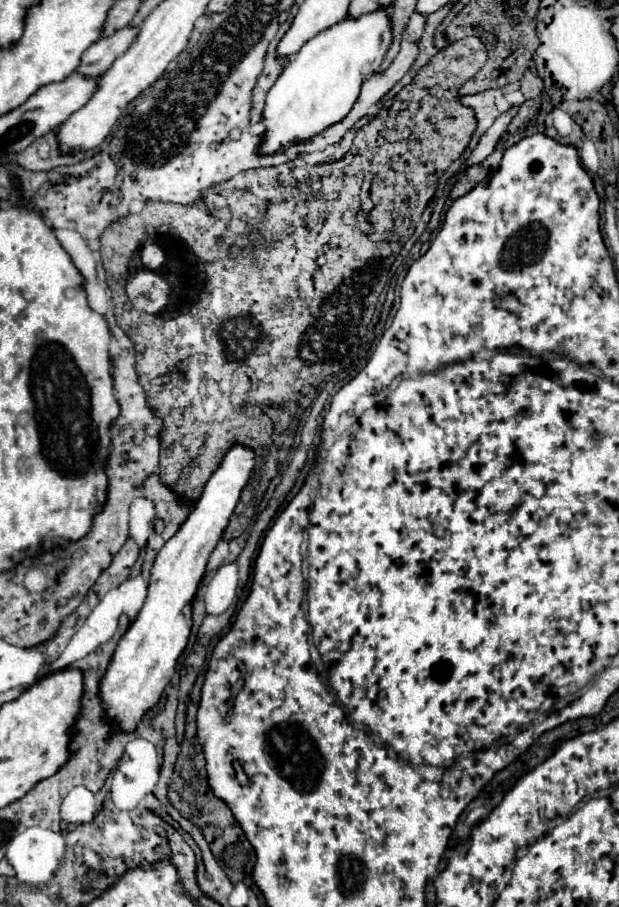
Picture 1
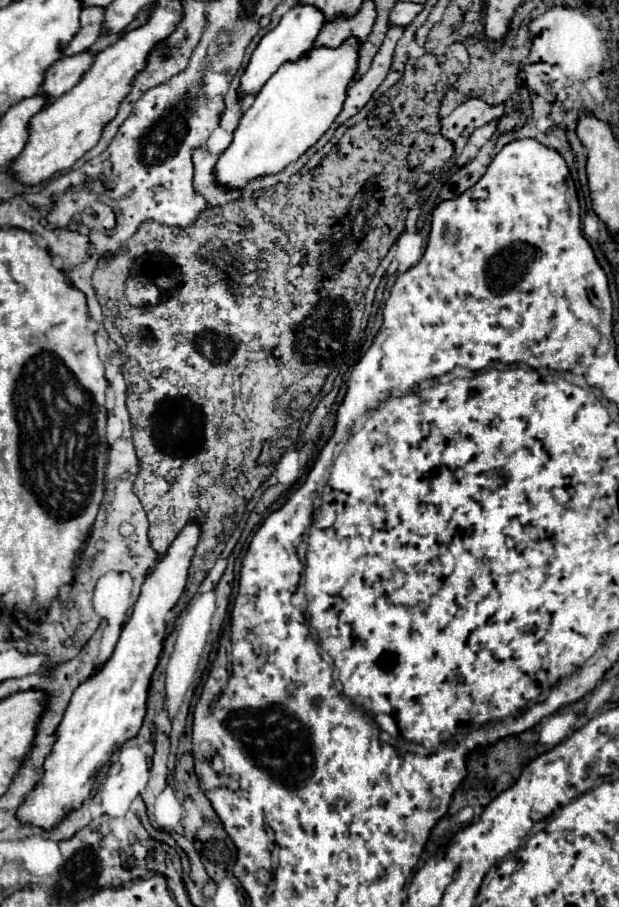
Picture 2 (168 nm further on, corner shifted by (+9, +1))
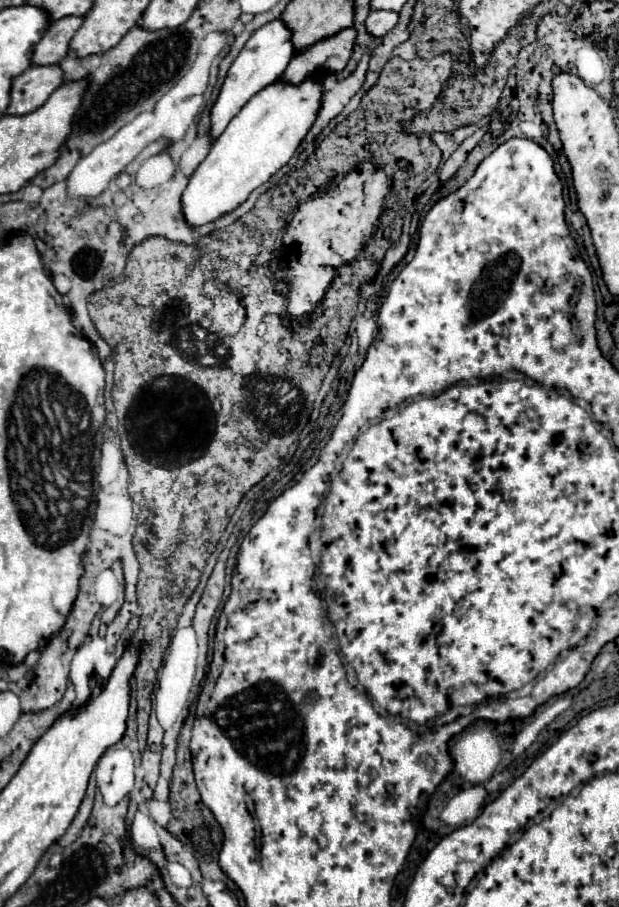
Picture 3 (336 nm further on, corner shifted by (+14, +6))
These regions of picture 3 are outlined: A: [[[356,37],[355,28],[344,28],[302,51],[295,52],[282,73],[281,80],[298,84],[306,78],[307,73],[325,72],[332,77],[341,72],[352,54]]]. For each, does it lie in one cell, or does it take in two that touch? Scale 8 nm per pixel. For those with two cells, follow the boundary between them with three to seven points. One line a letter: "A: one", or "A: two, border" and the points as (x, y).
A: one

